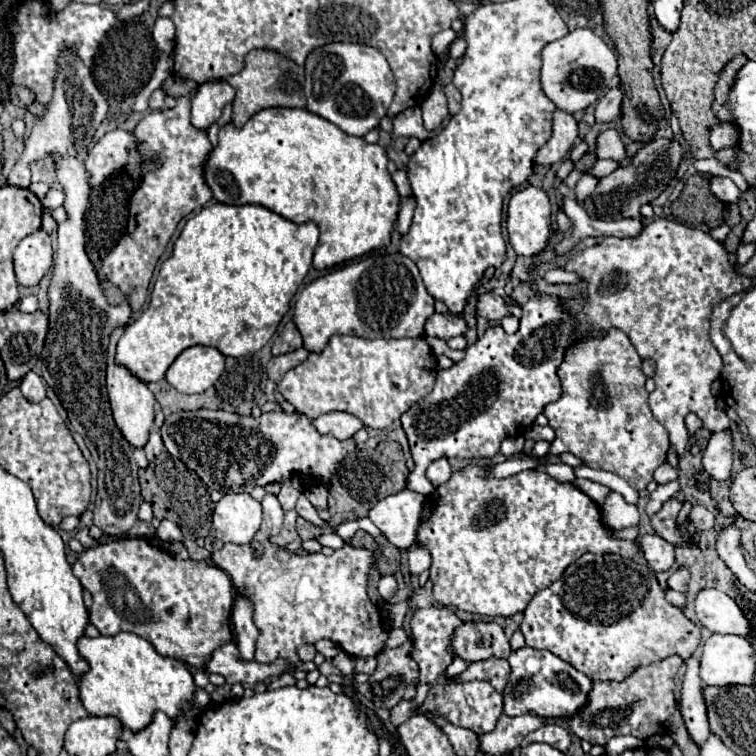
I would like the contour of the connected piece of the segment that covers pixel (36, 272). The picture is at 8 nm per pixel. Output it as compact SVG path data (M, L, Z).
M39 228L31 236L25 236L13 252L13 264L19 284L37 286L53 264L53 246L49 234Z

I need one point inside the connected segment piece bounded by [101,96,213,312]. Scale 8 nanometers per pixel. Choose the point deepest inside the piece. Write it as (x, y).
(164, 197)

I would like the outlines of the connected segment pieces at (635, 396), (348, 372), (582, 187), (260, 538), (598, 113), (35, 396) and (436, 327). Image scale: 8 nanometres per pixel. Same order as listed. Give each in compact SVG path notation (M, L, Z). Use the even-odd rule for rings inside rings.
M609 328L607 334L593 332L571 344L571 348L565 352L563 364L559 364L559 380L563 388L561 398L543 408L543 414L549 418L549 426L557 434L549 452L555 456L561 452L571 452L585 466L595 470L609 470L627 480L635 490L645 490L645 486L653 480L655 468L667 460L669 434L649 410L649 392L645 390L641 358L627 334L617 328Z
M333 336L321 354L309 354L303 364L289 370L277 390L309 418L341 410L355 414L367 428L383 430L433 390L435 374L437 360L425 340Z
M583 174L581 180L575 186L575 198L579 202L583 202L595 190L595 186L597 186L597 178L595 176L589 176L589 174Z
M265 494L261 504L263 504L263 524L251 542L255 556L261 556L263 554L263 542L277 536L283 528L283 508L281 508L277 496Z
M611 88L611 90L597 102L597 108L595 108L595 122L597 122L597 124L613 122L613 120L619 116L621 98L623 98L621 88Z
M27 372L25 378L21 380L19 384L23 396L29 400L29 402L39 402L45 398L45 382L41 376L37 376L35 372Z
M435 314L431 316L431 320L427 320L427 328L423 328L423 338L437 336L437 338L449 340L453 336L461 336L465 328L467 324L463 318L453 318L449 314Z

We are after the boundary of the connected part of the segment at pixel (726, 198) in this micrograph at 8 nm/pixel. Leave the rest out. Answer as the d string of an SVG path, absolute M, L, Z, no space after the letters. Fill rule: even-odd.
M711 178L711 192L724 203L737 203L741 197L738 187L729 178Z

